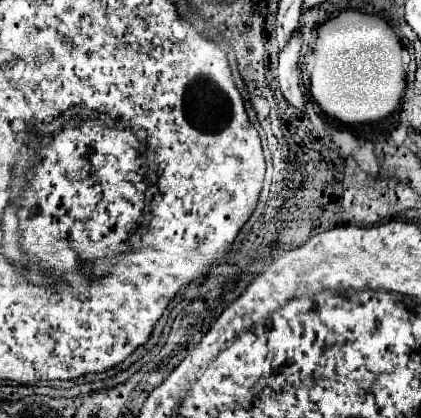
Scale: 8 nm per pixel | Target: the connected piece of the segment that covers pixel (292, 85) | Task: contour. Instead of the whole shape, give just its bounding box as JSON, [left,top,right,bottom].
[279,29,303,109]

